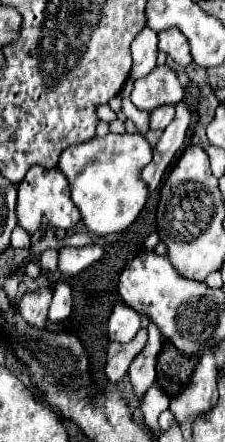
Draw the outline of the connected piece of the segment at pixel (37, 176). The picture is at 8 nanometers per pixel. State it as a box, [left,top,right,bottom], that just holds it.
[16,165,80,235]

